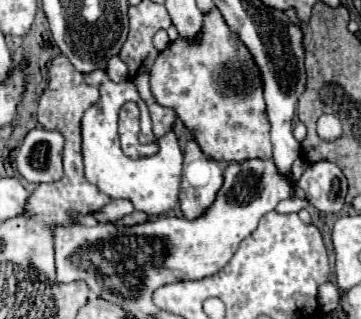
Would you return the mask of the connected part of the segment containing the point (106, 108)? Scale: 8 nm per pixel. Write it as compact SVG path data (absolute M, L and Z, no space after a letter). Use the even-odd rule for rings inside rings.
M95 70L85 74L85 84L99 88L99 100L87 108L81 120L81 136L83 136L83 162L85 162L85 178L95 184L101 192L109 194L113 200L125 198L131 200L135 210L147 212L147 216L163 216L175 208L181 184L181 162L183 154L173 130L169 130L163 138L159 138L159 152L149 158L133 160L123 154L119 146L117 134L117 118L119 108L125 102L137 102L141 110L141 144L145 144L145 134L151 134L151 118L145 102L141 100L137 86L131 80L113 82L105 70Z

